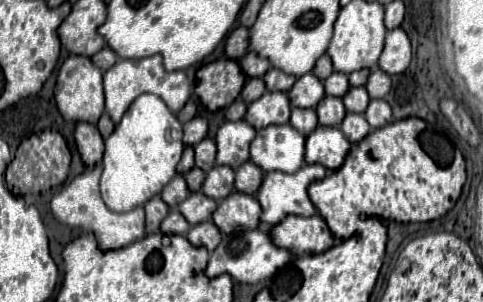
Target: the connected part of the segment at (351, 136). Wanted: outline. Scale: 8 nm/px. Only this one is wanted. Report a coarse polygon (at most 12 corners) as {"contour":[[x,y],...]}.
{"contour":[[346,114],[340,130],[350,144],[370,132],[364,114]]}

